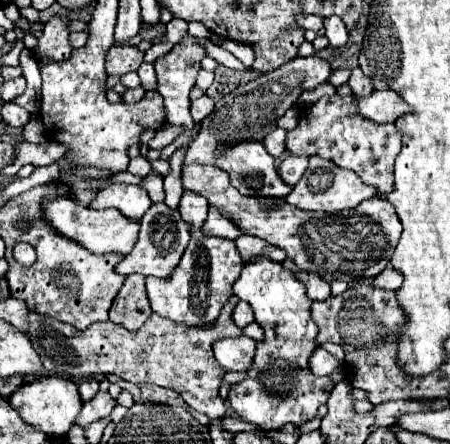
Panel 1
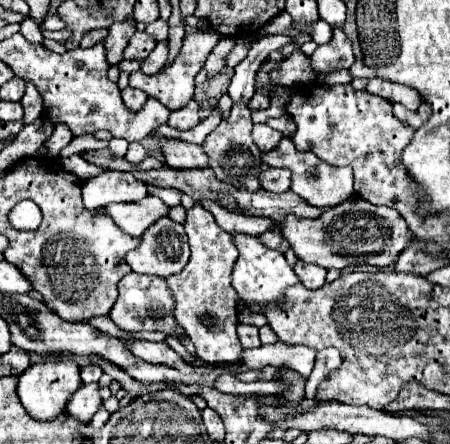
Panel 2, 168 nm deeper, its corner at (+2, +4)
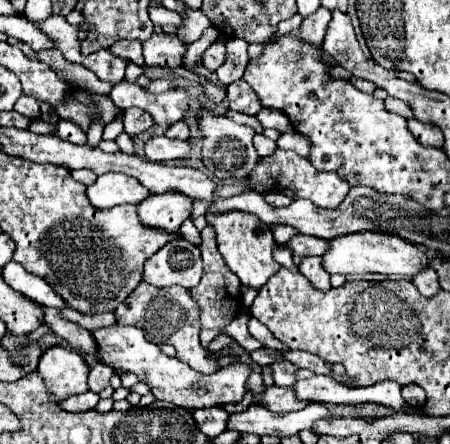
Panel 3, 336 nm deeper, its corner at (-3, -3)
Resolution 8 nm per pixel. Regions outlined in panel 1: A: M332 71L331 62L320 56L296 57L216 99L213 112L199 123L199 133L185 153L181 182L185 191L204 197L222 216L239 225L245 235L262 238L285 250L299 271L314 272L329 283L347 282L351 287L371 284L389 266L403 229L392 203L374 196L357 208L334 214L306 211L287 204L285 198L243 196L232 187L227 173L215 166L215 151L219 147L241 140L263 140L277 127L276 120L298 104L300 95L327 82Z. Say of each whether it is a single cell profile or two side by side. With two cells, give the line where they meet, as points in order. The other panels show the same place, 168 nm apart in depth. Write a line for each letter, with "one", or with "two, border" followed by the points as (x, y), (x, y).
A: two, border (183, 165), (186, 163), (211, 163), (214, 165)

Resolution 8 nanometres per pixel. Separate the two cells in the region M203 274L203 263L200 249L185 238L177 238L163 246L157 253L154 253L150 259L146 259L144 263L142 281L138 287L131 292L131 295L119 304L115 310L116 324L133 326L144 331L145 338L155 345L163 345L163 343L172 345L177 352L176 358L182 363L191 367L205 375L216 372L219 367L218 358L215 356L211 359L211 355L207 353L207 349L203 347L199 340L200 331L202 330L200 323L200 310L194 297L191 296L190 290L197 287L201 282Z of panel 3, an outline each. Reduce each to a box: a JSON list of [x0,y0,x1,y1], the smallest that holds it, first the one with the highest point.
[[142,238,203,290],[115,281,219,375]]

